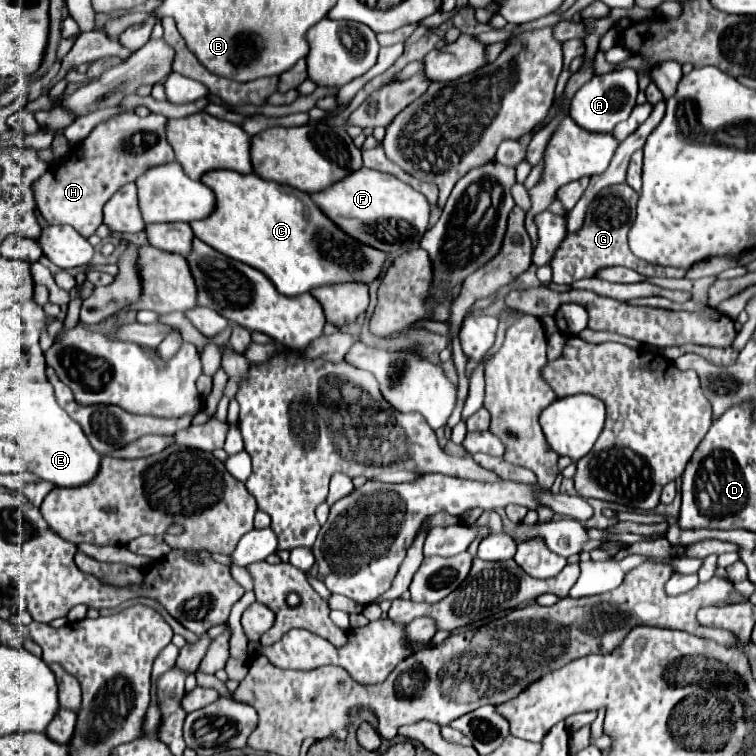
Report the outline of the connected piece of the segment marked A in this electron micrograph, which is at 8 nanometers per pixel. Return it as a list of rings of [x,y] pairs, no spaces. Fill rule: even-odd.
[[[623,68],[609,74],[597,74],[593,76],[583,88],[577,90],[577,94],[571,100],[571,118],[585,130],[591,132],[611,132],[619,122],[627,120],[637,98],[639,86],[637,86],[637,72],[631,68]]]

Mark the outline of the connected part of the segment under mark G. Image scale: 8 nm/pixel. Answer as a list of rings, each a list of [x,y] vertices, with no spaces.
[[[617,184],[617,186],[609,186],[605,190],[599,192],[599,196],[591,202],[587,216],[585,216],[585,224],[579,232],[569,234],[557,248],[557,252],[553,254],[555,262],[549,262],[551,270],[553,270],[553,278],[551,282],[555,284],[571,284],[575,280],[581,278],[591,278],[595,276],[599,270],[609,268],[609,266],[625,266],[631,268],[643,276],[667,276],[667,278],[683,278],[685,276],[685,268],[671,268],[671,266],[655,266],[649,264],[645,260],[639,260],[633,256],[633,252],[629,250],[627,244],[627,232],[635,220],[635,206],[637,206],[637,198],[639,194],[627,186],[627,184]]]

